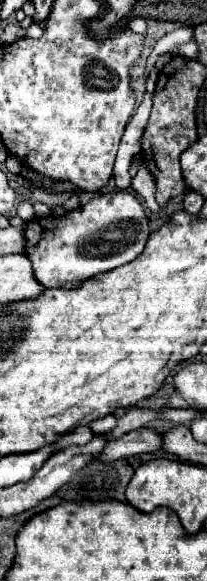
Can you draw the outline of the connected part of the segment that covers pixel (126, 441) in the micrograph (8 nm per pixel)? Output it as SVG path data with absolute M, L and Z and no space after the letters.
M141 428L123 434L117 440L109 440L105 448L99 452L97 460L99 462L109 462L109 460L119 460L119 458L129 458L133 454L143 454L143 452L157 452L161 450L161 434Z

